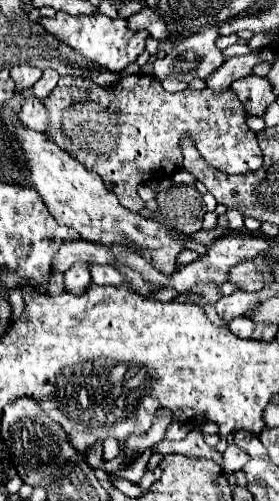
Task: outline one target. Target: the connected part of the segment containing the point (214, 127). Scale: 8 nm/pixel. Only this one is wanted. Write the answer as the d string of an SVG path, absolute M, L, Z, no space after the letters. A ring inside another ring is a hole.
M132 74L124 76L120 84L112 88L98 88L90 80L78 76L64 76L58 80L56 88L42 100L44 108L48 110L48 130L46 134L52 136L56 144L72 158L82 162L90 172L96 172L104 186L118 196L120 204L130 212L138 212L144 208L144 202L138 196L138 186L162 180L170 176L174 170L182 168L184 154L180 152L180 138L192 138L194 146L198 148L200 156L216 170L226 174L246 174L254 172L262 166L262 152L254 132L246 124L246 110L244 104L236 98L236 94L226 88L224 92L212 90L182 90L182 92L166 92L162 84L148 76L148 74Z

